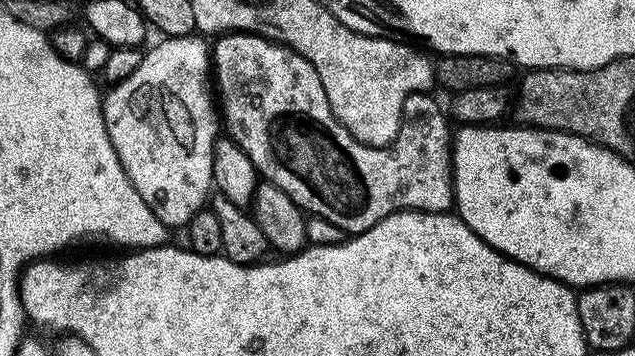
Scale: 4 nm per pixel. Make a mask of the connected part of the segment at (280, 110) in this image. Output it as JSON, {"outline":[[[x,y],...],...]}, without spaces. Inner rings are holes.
{"outline":[[[223,34],[221,37],[217,39],[218,43],[213,43],[212,46],[212,78],[213,81],[216,83],[216,90],[222,93],[222,102],[220,98],[220,114],[221,117],[224,119],[224,126],[228,129],[229,137],[233,138],[235,142],[238,143],[238,147],[243,150],[244,153],[248,156],[248,160],[252,160],[252,164],[254,167],[258,169],[259,175],[265,181],[270,182],[276,188],[280,188],[284,193],[288,195],[292,199],[292,201],[305,212],[307,215],[316,217],[316,218],[323,218],[324,220],[332,220],[332,224],[336,224],[341,228],[341,230],[346,231],[347,235],[353,236],[356,234],[363,234],[365,230],[368,228],[372,228],[377,224],[380,220],[384,220],[389,214],[393,214],[400,210],[424,210],[427,214],[440,214],[446,211],[449,211],[451,207],[454,205],[454,172],[452,169],[452,129],[450,130],[451,123],[448,121],[446,123],[446,118],[442,115],[442,110],[438,107],[438,102],[431,96],[429,93],[424,94],[413,94],[412,96],[408,96],[406,98],[406,103],[402,105],[402,127],[400,128],[400,132],[396,136],[396,140],[390,143],[389,146],[366,146],[362,142],[358,142],[355,140],[354,137],[350,135],[348,132],[348,128],[344,128],[339,122],[336,120],[336,116],[330,111],[330,105],[328,104],[328,96],[324,96],[324,84],[320,84],[320,76],[316,72],[316,68],[313,64],[311,64],[308,60],[304,60],[304,56],[300,56],[295,52],[295,50],[291,50],[289,46],[284,46],[276,42],[270,41],[268,38],[262,38],[258,34]]]}

